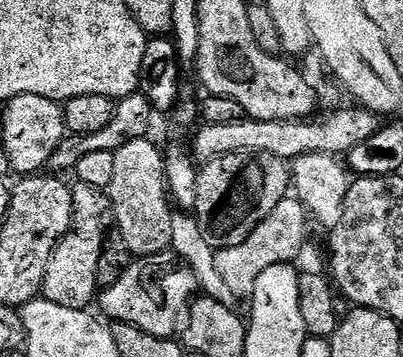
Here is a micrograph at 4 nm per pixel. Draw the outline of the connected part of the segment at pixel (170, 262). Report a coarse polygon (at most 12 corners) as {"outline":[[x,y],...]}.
{"outline":[[170,251],[131,262],[101,316],[174,337],[199,292]]}

